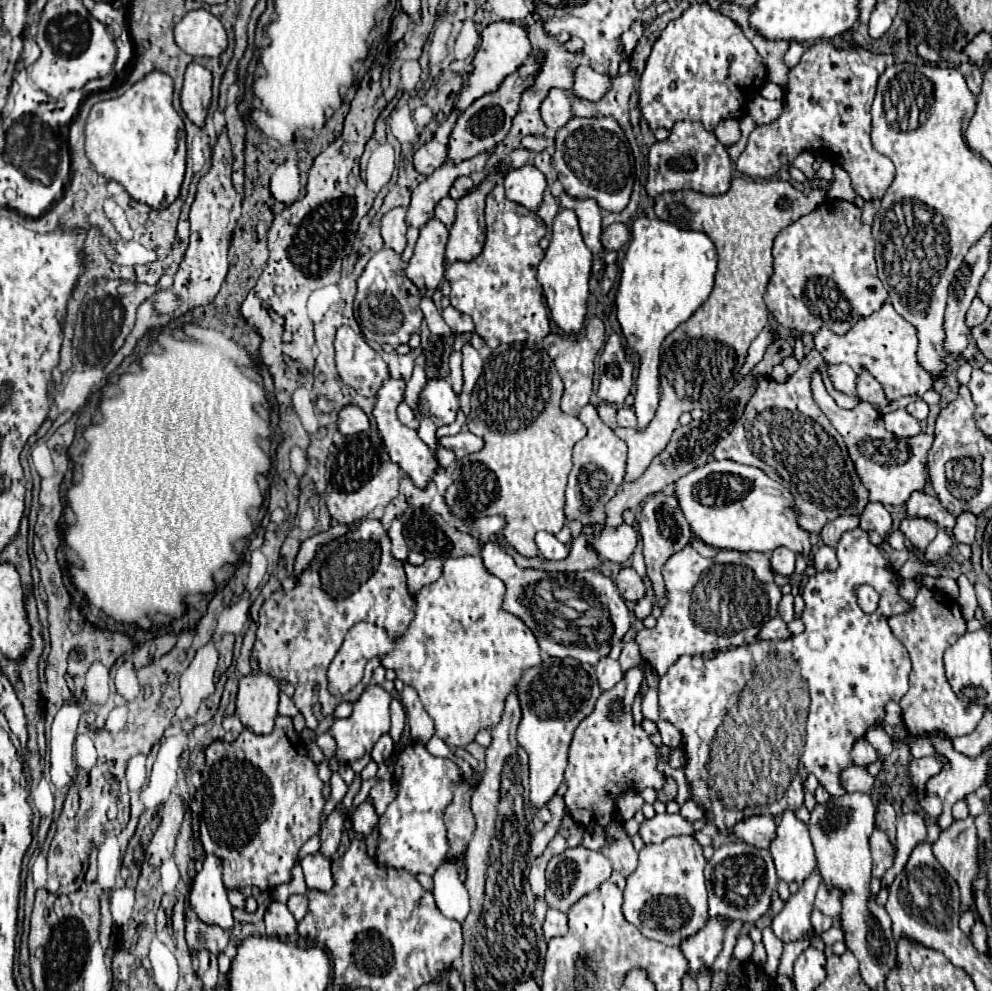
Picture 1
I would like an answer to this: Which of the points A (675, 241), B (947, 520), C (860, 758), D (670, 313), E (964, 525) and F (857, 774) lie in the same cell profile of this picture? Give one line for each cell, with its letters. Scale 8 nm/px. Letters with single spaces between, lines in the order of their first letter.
A D
B
C
E
F

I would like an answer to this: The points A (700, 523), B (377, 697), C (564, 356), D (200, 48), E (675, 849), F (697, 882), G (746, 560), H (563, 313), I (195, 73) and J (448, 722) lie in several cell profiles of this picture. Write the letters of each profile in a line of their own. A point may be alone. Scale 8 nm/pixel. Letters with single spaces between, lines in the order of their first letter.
A
B
C
D
E F
G
H
I
J

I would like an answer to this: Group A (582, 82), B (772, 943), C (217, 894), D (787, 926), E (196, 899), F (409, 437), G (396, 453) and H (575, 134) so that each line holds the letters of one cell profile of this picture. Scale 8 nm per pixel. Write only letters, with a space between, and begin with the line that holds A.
A
B
C E
D
F G
H

